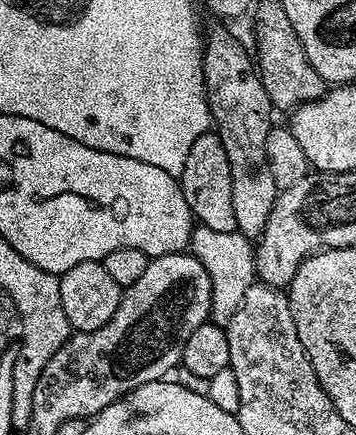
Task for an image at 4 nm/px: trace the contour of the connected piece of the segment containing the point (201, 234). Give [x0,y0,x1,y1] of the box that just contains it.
[189,224,256,325]

